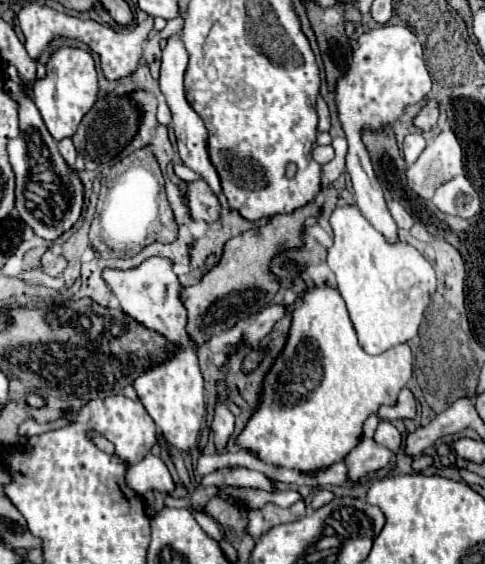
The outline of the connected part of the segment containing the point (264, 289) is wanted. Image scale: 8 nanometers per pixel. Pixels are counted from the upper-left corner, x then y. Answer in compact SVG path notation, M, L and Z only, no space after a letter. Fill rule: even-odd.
M310 201L288 215L274 215L262 229L250 229L230 239L220 263L208 271L198 285L182 291L182 301L188 311L188 333L196 347L270 305L280 289L280 279L270 269L272 257L284 249L302 247L304 221L308 217L316 217L318 211L318 205Z

